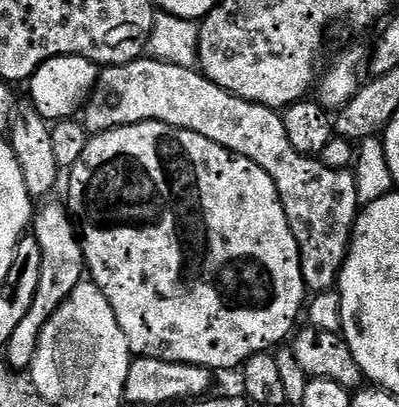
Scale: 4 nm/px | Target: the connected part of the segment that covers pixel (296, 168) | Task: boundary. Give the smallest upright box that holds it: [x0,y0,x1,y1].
[83,56,359,294]

